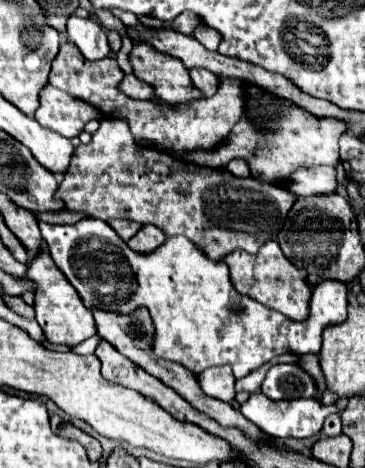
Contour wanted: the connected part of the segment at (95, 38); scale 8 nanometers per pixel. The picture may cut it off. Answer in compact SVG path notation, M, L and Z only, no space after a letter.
M70 16L68 18L68 38L80 48L86 60L102 60L110 56L106 30L94 20Z

